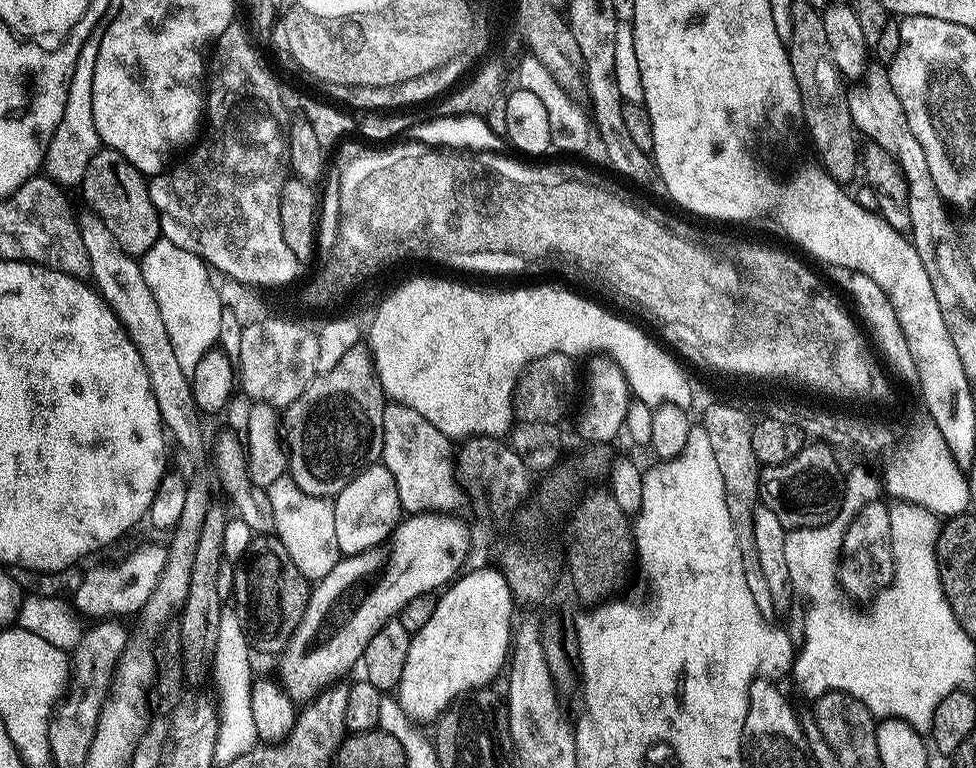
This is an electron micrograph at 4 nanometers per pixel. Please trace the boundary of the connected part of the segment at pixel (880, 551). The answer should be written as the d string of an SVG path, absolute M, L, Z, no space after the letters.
M883 499L871 500L854 514L854 518L844 531L844 541L840 547L838 575L841 587L851 597L875 597L893 581L894 558L892 556L892 519L890 507Z

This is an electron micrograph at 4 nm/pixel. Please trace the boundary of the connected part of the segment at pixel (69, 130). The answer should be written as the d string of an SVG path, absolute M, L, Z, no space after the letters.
M97 26L86 42L78 50L78 62L74 62L74 74L70 78L70 90L66 94L66 110L62 110L62 122L58 122L58 130L54 130L54 138L50 138L50 146L44 155L43 175L50 180L83 181L86 166L90 166L90 158L100 151L102 141L94 126L94 62L98 62L98 46L104 37L104 28Z

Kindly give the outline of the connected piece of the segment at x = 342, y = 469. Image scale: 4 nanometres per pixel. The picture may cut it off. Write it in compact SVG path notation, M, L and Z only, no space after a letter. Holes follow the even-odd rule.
M364 342L357 343L352 349L339 359L338 364L329 372L317 374L302 390L302 394L295 402L283 409L282 432L286 437L286 444L290 451L288 455L287 471L292 480L306 494L321 498L335 497L338 491L339 482L347 482L364 468L369 468L377 463L384 454L384 410L386 407L386 397L384 387L380 381L380 375L376 372L376 362L369 345ZM312 460L316 463L316 468L324 472L328 480L316 480L316 472L312 469Z

